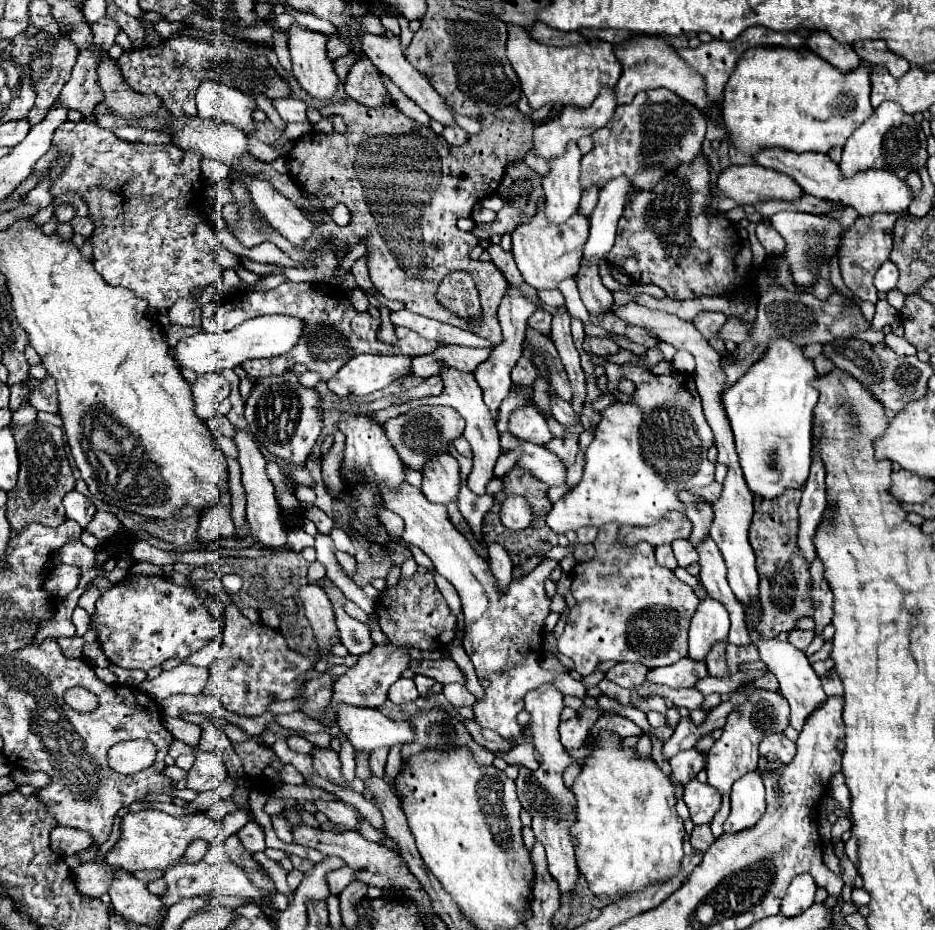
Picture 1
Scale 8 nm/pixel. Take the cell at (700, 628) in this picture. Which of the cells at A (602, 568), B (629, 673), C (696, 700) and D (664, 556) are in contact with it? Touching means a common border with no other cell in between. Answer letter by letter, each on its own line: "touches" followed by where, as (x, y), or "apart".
A: touches (689, 627)
B: apart
C: apart
D: apart

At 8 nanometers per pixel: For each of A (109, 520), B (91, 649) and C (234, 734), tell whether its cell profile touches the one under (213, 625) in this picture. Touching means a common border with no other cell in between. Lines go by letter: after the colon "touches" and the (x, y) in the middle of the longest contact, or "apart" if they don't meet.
A: apart
B: touches (103, 652)
C: apart

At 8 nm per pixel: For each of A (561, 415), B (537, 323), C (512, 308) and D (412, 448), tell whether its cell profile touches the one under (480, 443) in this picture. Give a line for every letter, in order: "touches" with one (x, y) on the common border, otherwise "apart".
A: apart
B: apart
C: touches (482, 397)
D: touches (431, 405)

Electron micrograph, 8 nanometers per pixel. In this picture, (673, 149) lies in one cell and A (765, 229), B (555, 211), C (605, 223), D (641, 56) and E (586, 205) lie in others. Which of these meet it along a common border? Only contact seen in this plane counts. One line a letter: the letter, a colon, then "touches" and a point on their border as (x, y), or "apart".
A: apart
B: touches (579, 175)
C: touches (628, 183)
D: touches (673, 92)
E: touches (590, 188)

